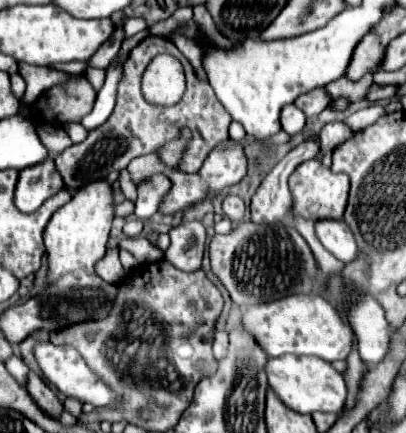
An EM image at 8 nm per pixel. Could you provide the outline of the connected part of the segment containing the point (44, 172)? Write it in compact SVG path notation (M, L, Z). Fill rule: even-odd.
M46 158L42 166L28 166L20 172L16 186L16 206L22 212L34 212L42 202L54 196L64 186L62 176L58 174L54 160Z

